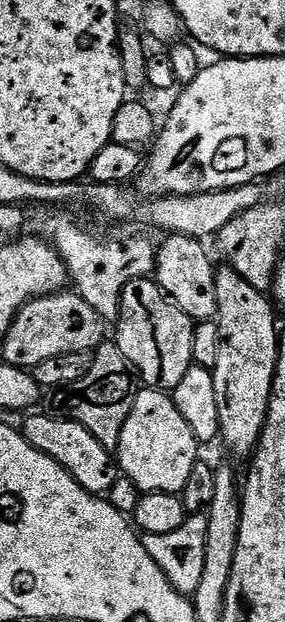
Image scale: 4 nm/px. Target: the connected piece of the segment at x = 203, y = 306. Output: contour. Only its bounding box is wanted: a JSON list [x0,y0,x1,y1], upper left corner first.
[155,233,217,322]

